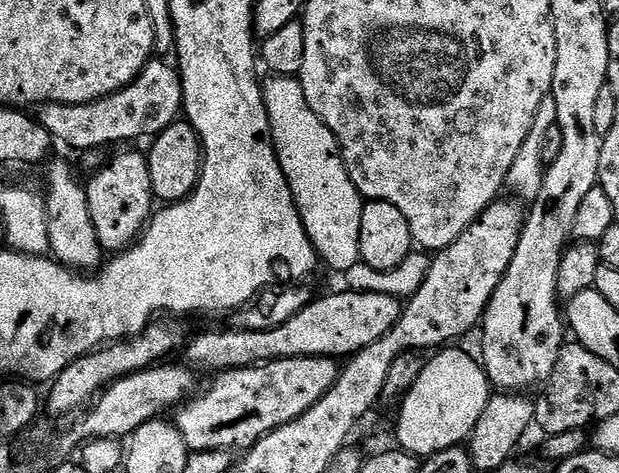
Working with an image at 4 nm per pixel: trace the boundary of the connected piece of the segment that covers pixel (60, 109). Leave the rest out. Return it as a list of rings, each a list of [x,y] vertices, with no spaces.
[[[149,61],[143,72],[118,92],[81,106],[49,104],[39,111],[38,121],[51,132],[57,143],[65,142],[70,149],[79,152],[96,152],[104,148],[100,146],[112,146],[115,142],[132,144],[135,138],[155,139],[181,117],[184,104],[177,67],[156,61]]]

